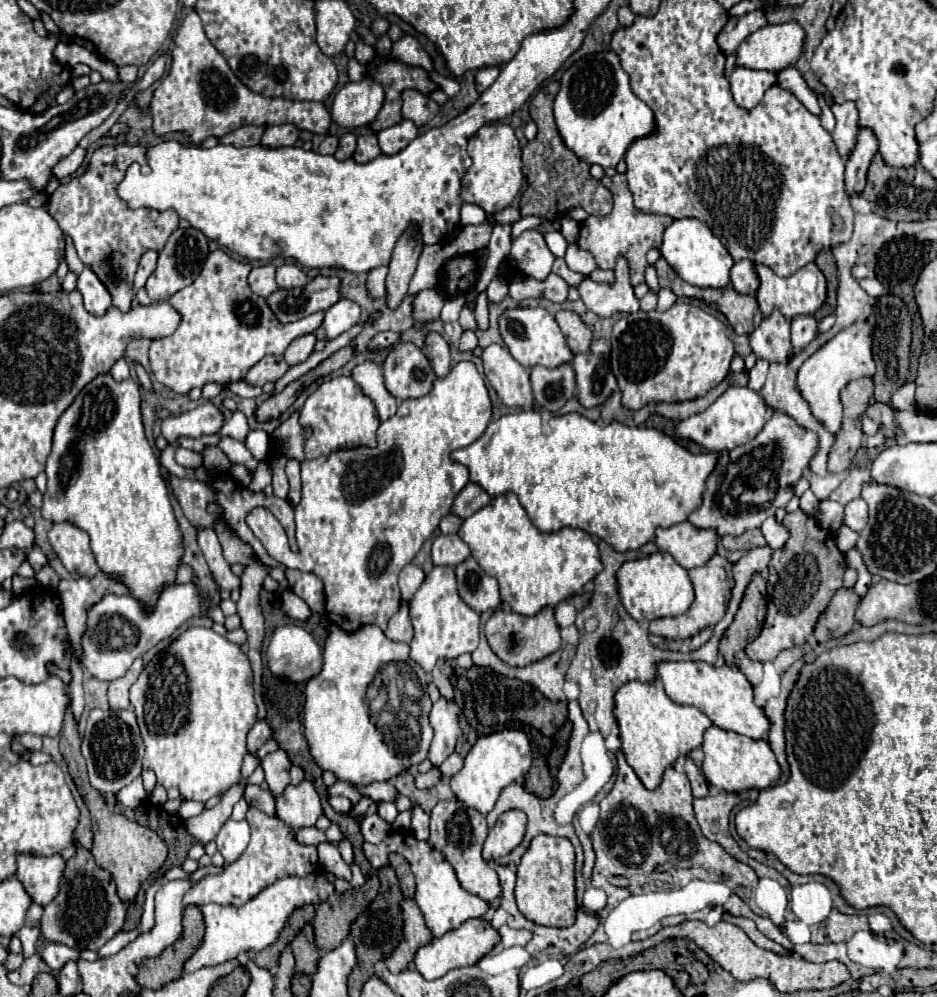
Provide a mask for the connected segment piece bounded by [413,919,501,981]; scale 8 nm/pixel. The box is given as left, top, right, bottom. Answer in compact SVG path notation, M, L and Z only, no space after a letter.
M469 919L465 921L459 929L453 929L449 933L445 933L439 939L433 939L429 945L421 947L415 955L415 967L417 971L427 979L433 981L437 977L443 977L449 969L457 969L457 967L465 967L465 965L475 965L481 957L485 957L497 943L499 943L499 933L493 931L491 923L485 919Z

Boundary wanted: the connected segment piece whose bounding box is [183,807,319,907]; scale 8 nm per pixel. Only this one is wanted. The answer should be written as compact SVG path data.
M255 807L247 811L247 823L251 823L251 843L247 851L231 865L223 869L219 875L207 875L199 883L195 883L189 893L185 895L183 903L189 905L205 905L205 903L219 903L219 905L233 905L241 907L249 899L253 899L261 889L269 887L273 881L283 877L307 877L309 873L317 871L317 847L301 845L293 837L293 829L285 825L279 817L267 817Z

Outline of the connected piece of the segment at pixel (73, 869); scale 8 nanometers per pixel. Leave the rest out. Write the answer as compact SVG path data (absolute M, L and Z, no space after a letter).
M79 845L77 855L67 861L67 867L65 867L65 873L61 879L59 895L43 911L43 919L41 919L43 939L49 943L61 943L61 945L67 945L73 949L91 949L95 945L95 951L99 951L113 935L117 935L121 931L123 921L125 921L125 905L117 897L113 877L107 871L103 871L99 865L95 865L93 855L85 847Z

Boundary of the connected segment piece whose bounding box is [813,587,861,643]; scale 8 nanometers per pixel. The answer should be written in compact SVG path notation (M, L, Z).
M841 587L833 595L829 609L821 615L821 619L813 631L813 637L819 643L823 643L827 639L847 635L855 623L855 609L859 603L861 603L861 597L853 589Z

